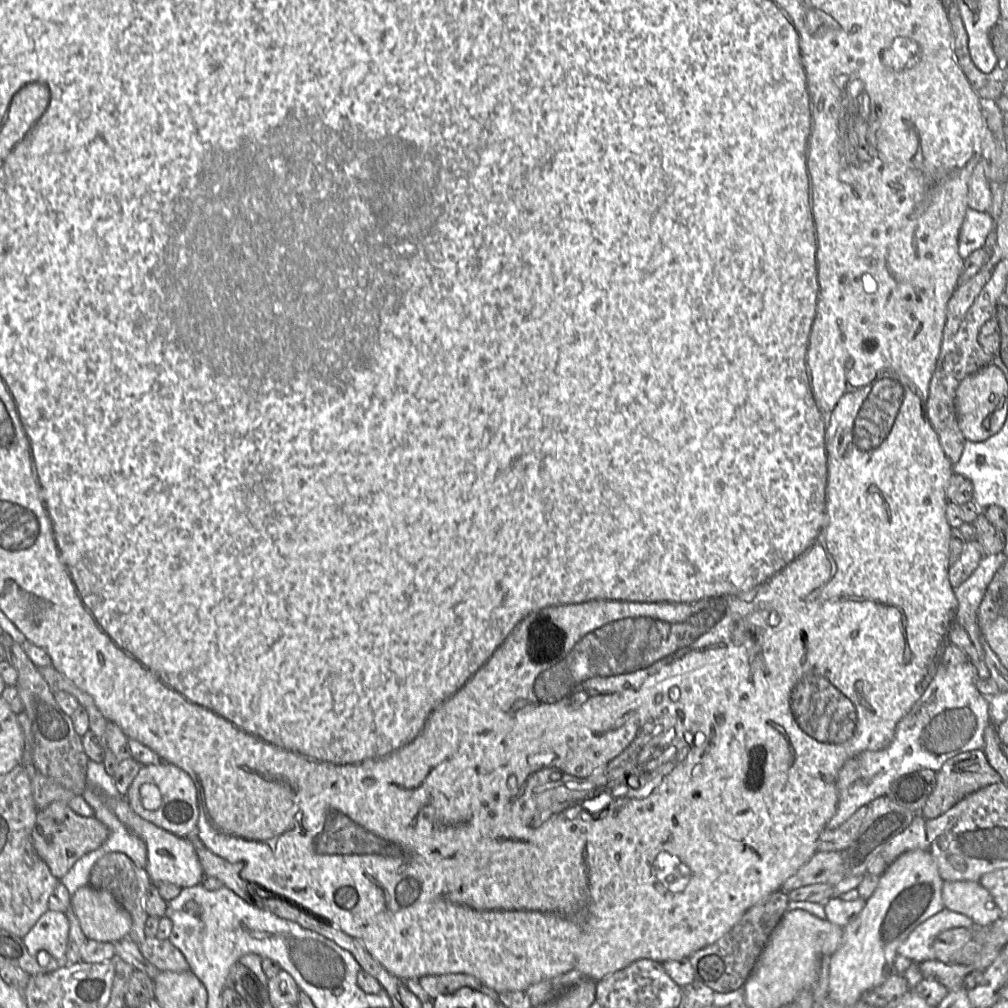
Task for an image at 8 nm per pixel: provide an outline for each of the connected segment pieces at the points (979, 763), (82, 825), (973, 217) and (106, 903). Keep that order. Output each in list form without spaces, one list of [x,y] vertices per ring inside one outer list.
[[[983,750],[960,753],[948,759],[936,773],[935,788],[928,797],[921,815],[926,820],[935,819],[951,809],[964,797],[989,785],[1000,782],[1000,775],[990,766]]]
[[[57,801],[37,811],[31,838],[38,856],[48,865],[52,875],[61,880],[79,858],[98,849],[108,835],[108,827],[94,816],[80,816],[67,804]]]
[[[968,207],[959,232],[959,256],[965,260],[973,251],[983,248],[988,234],[995,230],[995,225],[995,220],[988,212]]]
[[[84,885],[72,895],[71,906],[87,939],[114,943],[128,937],[131,915],[108,891]]]

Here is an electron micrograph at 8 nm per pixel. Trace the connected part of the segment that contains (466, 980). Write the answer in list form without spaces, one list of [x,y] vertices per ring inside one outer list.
[[[462,973],[422,976],[418,982],[432,1000],[442,994],[453,994],[461,988],[470,988],[482,993],[483,985],[474,976]]]

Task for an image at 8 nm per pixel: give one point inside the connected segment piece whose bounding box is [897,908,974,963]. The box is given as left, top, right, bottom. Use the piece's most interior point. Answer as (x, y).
(918, 946)

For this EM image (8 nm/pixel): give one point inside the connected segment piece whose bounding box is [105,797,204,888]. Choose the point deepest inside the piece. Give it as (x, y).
(170, 858)

